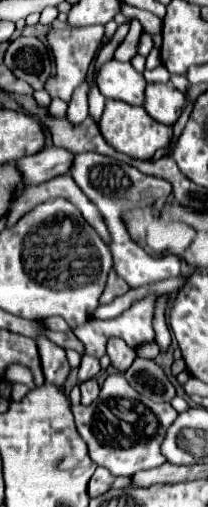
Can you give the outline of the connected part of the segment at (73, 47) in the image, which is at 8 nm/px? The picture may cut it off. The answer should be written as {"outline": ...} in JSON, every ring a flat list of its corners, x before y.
{"outline":[[94,25,70,30,49,31,47,41,54,61,57,62,57,74,51,76,45,84,45,90,51,98,61,98,65,102,71,100,73,90,85,80,89,64,99,50,104,38,104,26]]}

